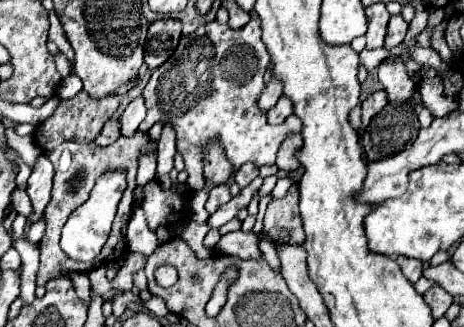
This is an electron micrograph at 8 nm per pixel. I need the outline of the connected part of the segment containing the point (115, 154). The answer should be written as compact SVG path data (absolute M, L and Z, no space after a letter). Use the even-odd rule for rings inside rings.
M136 132L134 136L130 138L124 138L120 136L114 144L110 146L98 146L94 142L88 142L88 144L78 144L78 142L64 142L60 146L56 146L54 150L46 152L46 158L54 164L54 188L52 188L52 200L50 204L46 206L46 232L44 232L44 238L40 240L38 248L40 248L40 268L38 268L38 274L36 274L36 286L44 286L50 278L54 276L60 276L60 268L66 268L66 270L74 270L74 272L90 272L98 266L102 266L102 262L106 262L110 256L112 256L112 262L122 258L124 256L124 246L118 246L122 236L124 236L124 230L128 226L128 220L130 220L130 214L132 214L132 190L136 188L136 170L138 170L138 154L142 150L142 146L148 142L148 134L144 132ZM110 168L126 168L128 172L128 188L124 192L124 198L122 198L122 222L114 222L112 226L112 234L106 242L106 248L102 248L102 252L98 254L98 258L94 260L94 264L74 264L74 260L70 260L58 246L58 240L60 240L60 230L62 226L66 224L68 216L78 208L82 206L88 196L90 196L90 190L94 186L94 182L98 180L98 176L102 176L102 172L108 172Z

